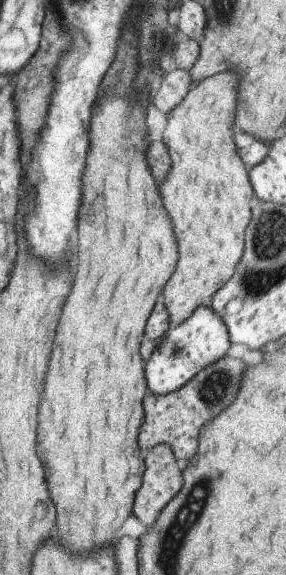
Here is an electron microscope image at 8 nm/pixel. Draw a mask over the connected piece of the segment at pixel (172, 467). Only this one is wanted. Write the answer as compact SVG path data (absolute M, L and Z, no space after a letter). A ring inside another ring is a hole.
M162 443L152 447L143 458L144 474L140 488L134 492L132 514L146 526L154 522L158 512L180 490L182 480L174 456L170 446Z

